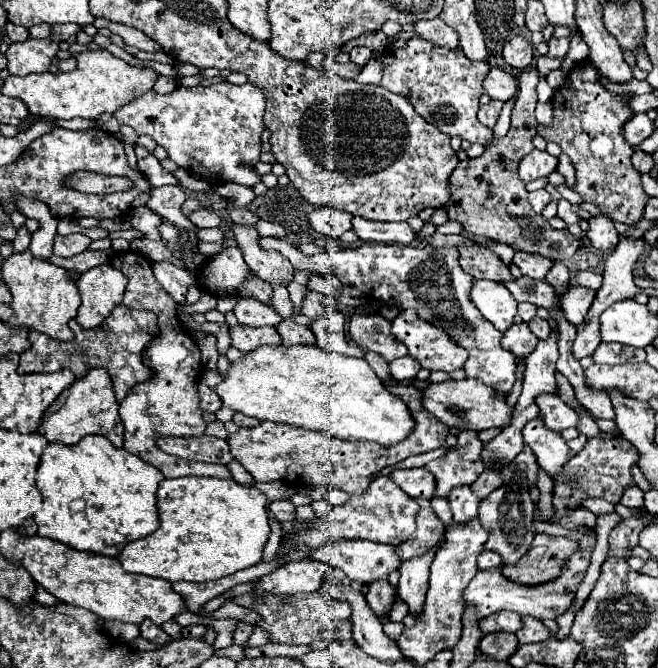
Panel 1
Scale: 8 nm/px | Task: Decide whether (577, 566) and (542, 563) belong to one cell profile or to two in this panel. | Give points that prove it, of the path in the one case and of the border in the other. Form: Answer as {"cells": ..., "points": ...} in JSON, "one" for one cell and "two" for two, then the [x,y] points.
{"cells":"two","points":[[506,578],[523,586],[540,586],[541,584],[552,582],[561,575],[562,565],[571,559],[574,551],[577,551],[579,547]]}

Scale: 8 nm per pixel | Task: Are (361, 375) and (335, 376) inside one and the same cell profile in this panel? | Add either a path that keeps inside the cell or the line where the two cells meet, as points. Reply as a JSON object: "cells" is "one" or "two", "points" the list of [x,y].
{"cells":"one","points":[[348,381]]}

